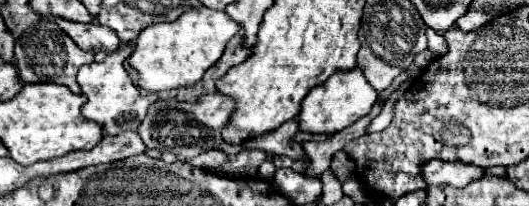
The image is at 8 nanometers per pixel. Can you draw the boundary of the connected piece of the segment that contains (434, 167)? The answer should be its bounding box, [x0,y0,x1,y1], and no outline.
[422,161,486,187]

